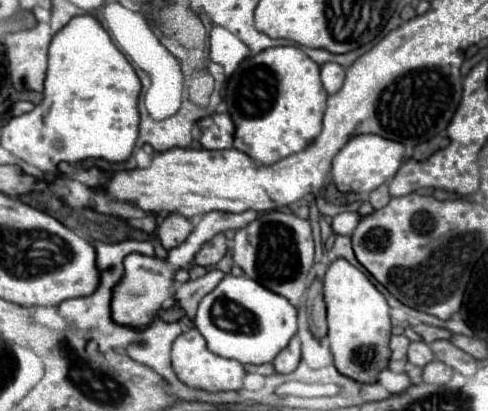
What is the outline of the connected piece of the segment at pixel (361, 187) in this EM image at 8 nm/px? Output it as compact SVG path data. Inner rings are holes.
M362 134L362 136L350 138L348 144L334 156L330 176L336 188L344 194L372 192L398 172L402 160L404 160L404 146L400 146L398 142L388 142L386 138L380 138L376 134Z

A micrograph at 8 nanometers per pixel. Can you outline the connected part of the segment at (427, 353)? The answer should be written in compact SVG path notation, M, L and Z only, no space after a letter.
M412 342L408 348L408 362L416 366L426 366L428 362L434 360L434 354L426 342Z

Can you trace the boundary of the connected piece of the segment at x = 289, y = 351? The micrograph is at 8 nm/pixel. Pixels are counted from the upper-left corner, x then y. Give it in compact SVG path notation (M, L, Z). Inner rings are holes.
M298 336L292 338L292 342L274 358L274 368L278 374L290 374L300 364L300 340Z

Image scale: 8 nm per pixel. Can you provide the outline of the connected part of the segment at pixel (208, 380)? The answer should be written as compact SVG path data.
M190 328L188 332L180 334L174 344L172 344L172 368L176 372L176 376L192 386L192 388L200 388L200 390L206 390L206 392L224 392L224 390L240 390L242 388L242 380L246 376L244 372L244 366L236 360L230 360L230 358L222 358L214 352L208 350L206 342L204 342L204 336L196 330L196 328Z

